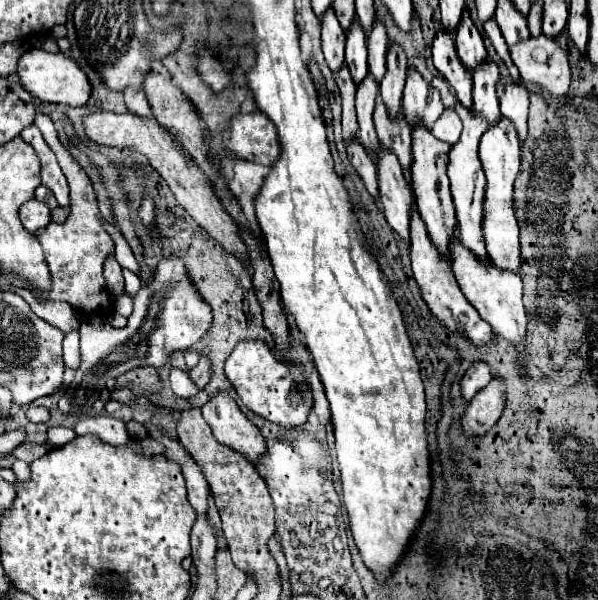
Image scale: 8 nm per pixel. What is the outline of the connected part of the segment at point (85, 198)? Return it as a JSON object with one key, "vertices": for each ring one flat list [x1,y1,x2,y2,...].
{"vertices":[[37,112,33,124,39,128,53,152,57,153,57,161,59,161,59,165,69,181,69,187,71,187,71,213,69,213,67,221,65,223,51,221,47,227,39,229,39,233,37,233,37,241,45,253,45,263,49,265,49,271,51,271,51,291,47,291,45,299,49,297,49,301,65,301,81,315,97,315,99,313,99,315,107,317,113,311,113,299,111,299,111,293,107,291,107,285,103,281,103,265,105,265,107,257,113,257,115,243,103,227,105,219,99,213,97,193,91,185,91,179,85,175,85,171,73,159,69,149,65,145,61,145,50,117]]}

